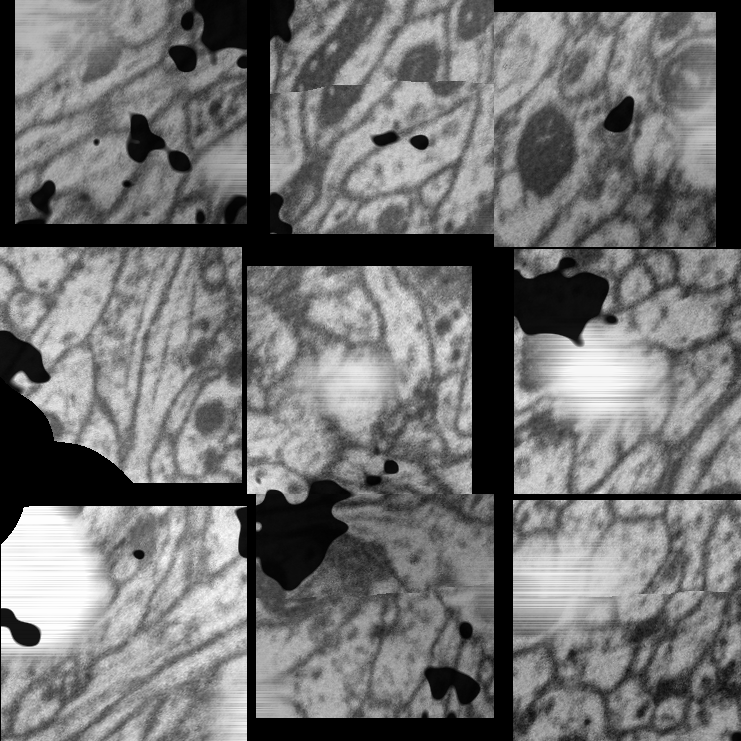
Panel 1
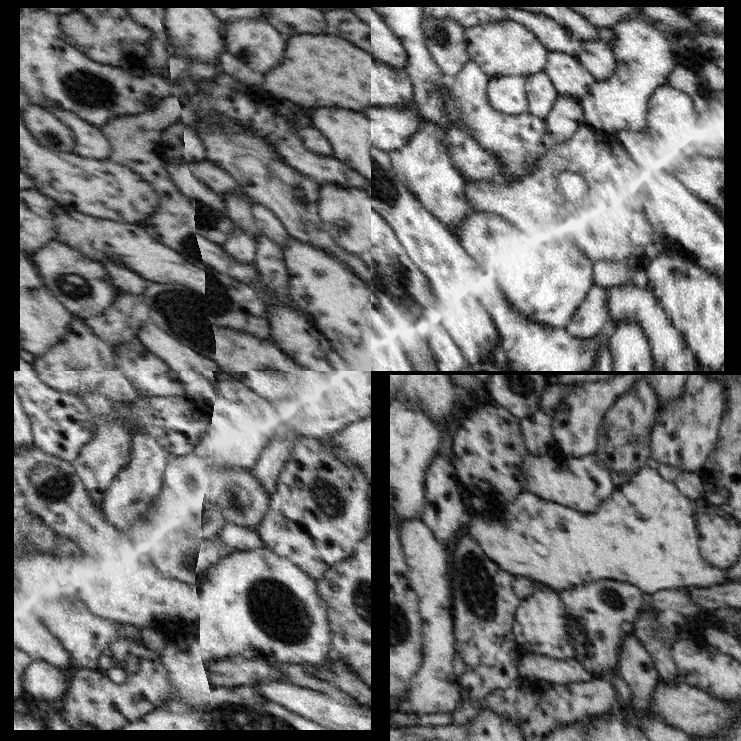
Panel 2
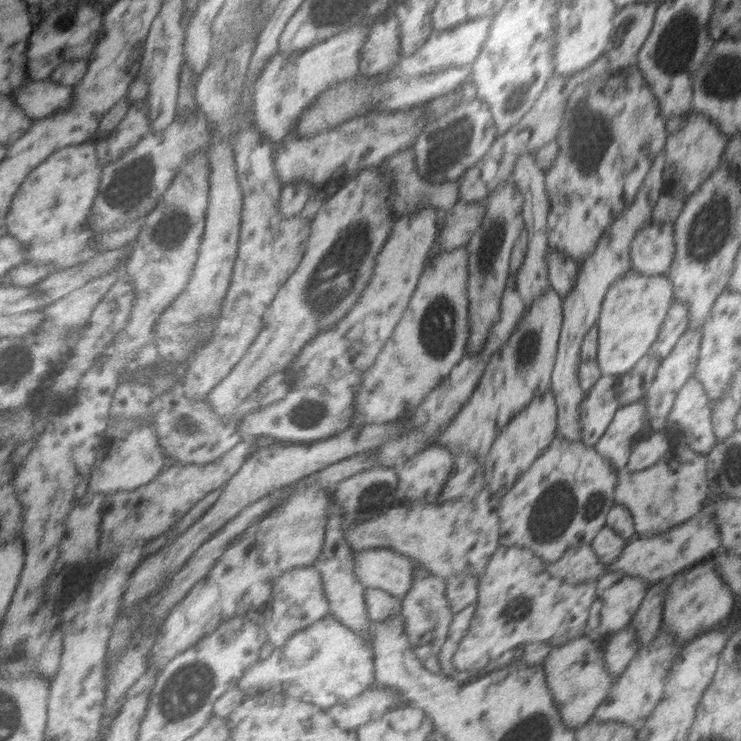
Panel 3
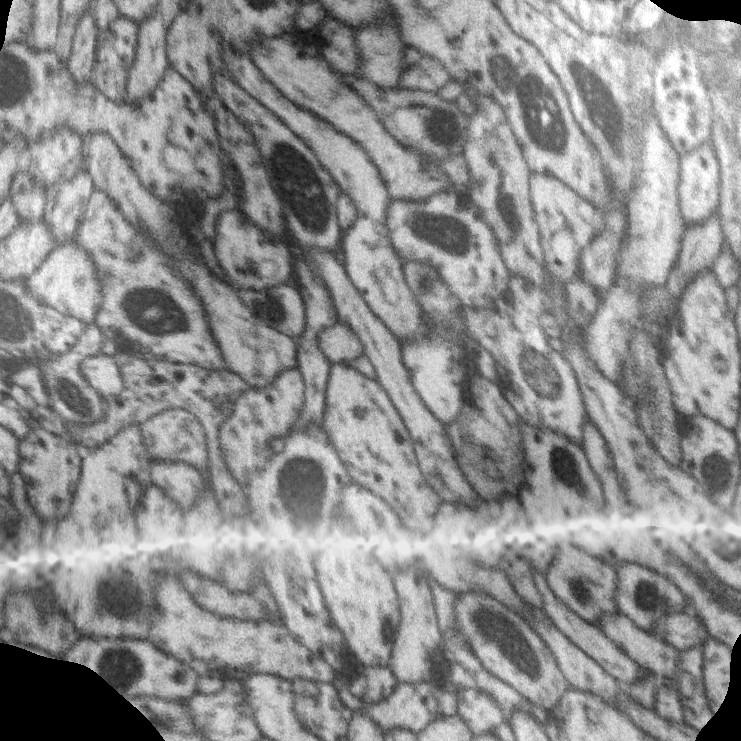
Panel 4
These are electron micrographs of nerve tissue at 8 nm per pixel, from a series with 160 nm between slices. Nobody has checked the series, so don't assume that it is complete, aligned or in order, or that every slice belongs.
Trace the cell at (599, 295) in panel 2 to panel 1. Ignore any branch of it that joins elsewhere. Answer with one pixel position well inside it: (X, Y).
(356, 314)

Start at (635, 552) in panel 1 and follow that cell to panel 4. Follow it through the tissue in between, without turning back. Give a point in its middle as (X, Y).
(362, 603)

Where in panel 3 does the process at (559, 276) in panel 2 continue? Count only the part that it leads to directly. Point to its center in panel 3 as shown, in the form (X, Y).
(464, 536)

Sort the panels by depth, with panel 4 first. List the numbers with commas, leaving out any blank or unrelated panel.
4, 1, 3, 2

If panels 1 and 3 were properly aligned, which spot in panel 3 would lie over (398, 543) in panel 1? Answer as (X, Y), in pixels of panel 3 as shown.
(160, 312)

